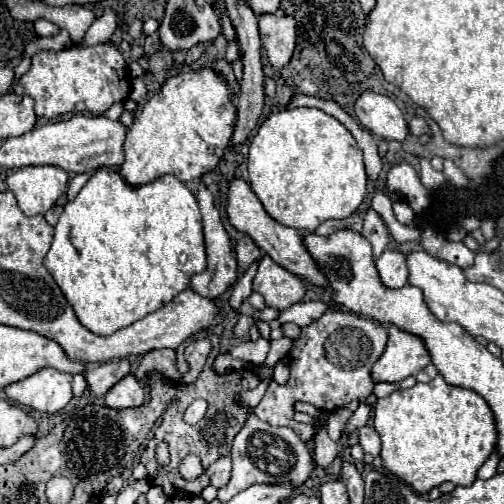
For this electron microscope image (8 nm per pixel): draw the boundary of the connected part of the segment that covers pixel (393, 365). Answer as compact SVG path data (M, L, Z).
M392 324L388 326L388 336L386 350L372 368L374 382L398 382L408 376L416 376L432 362L420 336L404 332Z

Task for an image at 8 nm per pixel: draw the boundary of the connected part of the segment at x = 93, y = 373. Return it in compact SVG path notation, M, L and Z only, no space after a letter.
M106 362L84 374L88 382L88 390L94 396L104 396L118 380L122 380L130 372L130 364L124 362Z

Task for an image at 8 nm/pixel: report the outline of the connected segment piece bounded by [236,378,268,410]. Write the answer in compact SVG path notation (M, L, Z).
M260 378L260 384L258 384L254 390L248 390L248 392L241 392L239 394L236 404L246 406L246 408L250 408L250 410L256 408L256 406L260 404L264 392L266 392L266 386L268 386L268 378Z

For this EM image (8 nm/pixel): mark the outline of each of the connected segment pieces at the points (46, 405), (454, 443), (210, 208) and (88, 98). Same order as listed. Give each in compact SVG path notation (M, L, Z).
M42 368L40 372L28 376L26 380L8 384L4 388L6 396L26 408L56 414L72 400L72 374L60 372L56 368Z
M438 374L426 384L416 384L408 390L396 390L388 398L380 398L374 406L374 428L382 438L382 462L392 474L402 478L418 494L430 492L430 488L442 482L452 482L456 486L470 486L476 480L478 468L488 460L496 448L496 422L488 402L474 390L450 386Z
M204 182L198 184L196 200L198 200L198 206L200 206L200 212L202 212L202 220L204 220L204 238L206 238L208 268L192 278L192 286L190 286L190 288L192 288L194 292L198 292L200 296L218 298L222 292L226 292L226 290L236 282L236 278L238 278L238 276L236 276L238 264L236 264L236 258L234 258L234 252L232 252L230 236L228 236L228 232L226 232L224 226L222 226L220 212L218 212L218 208L214 206L214 198L212 198L212 194L210 194L210 190L206 188Z
M98 44L98 46L72 46L64 50L46 50L38 52L32 56L32 68L16 82L14 92L16 94L28 94L36 100L36 116L38 118L58 118L62 114L78 114L78 112L88 112L88 114L102 114L106 112L114 102L124 102L130 94L130 80L128 80L128 70L126 70L124 56L118 48L112 44Z

